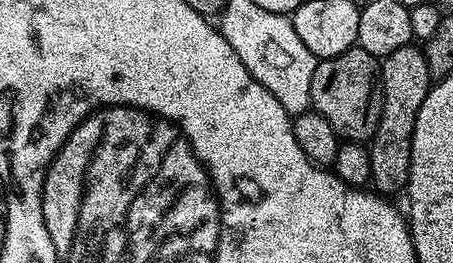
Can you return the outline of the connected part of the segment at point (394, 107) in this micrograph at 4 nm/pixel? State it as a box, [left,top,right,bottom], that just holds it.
[369,45,433,197]

